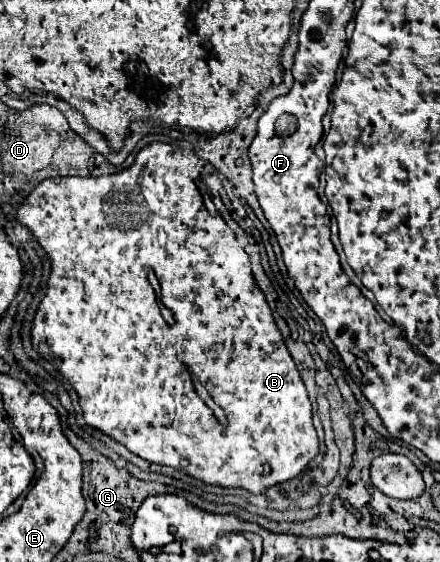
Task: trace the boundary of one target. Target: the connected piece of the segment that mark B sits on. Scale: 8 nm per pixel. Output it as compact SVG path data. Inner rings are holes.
M153 142L145 146L139 154L137 160L131 168L121 170L111 176L101 176L101 178L81 178L81 176L65 176L65 178L47 178L43 180L27 198L27 204L23 202L19 206L17 220L25 224L33 236L39 240L39 244L45 248L45 252L51 258L51 278L49 278L49 288L39 304L37 316L33 320L33 342L47 342L53 354L61 358L59 372L69 378L71 386L79 394L79 404L83 408L85 422L93 428L99 428L107 436L115 438L121 442L127 450L133 454L155 462L155 464L165 464L173 466L177 470L183 470L185 474L203 480L205 484L219 484L227 488L245 488L253 494L263 494L269 486L285 482L289 478L295 478L309 460L315 458L319 450L319 438L315 434L313 422L311 422L311 402L307 398L305 384L297 372L297 366L285 348L285 342L281 338L279 328L273 322L271 310L263 298L263 292L253 280L251 268L249 268L249 256L245 254L243 246L239 244L235 236L235 226L229 226L229 222L223 218L223 208L213 210L205 204L205 170L203 164L199 162L197 154L193 152L193 146L189 142L183 144L163 144L163 142ZM147 268L151 268L161 284L161 294L163 294L163 304L169 308L173 314L173 326L165 324L161 310L157 308L157 298L155 292L147 280ZM193 382L201 382L213 402L225 412L227 424L221 424L213 410L199 398Z

